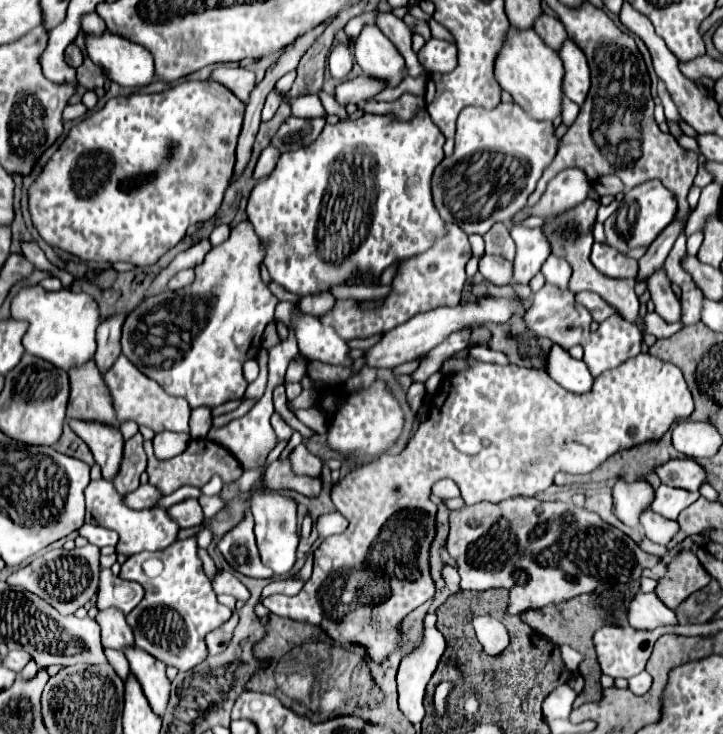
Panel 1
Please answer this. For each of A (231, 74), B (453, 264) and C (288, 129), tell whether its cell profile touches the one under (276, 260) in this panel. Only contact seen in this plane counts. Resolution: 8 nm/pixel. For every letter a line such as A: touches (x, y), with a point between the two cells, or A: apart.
A: apart
B: touches (431, 246)
C: touches (306, 145)

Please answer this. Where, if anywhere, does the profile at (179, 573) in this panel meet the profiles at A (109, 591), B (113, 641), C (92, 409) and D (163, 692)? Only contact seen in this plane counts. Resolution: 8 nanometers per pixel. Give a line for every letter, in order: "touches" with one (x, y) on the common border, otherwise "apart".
A: touches (140, 584)
B: touches (131, 629)
C: apart
D: touches (151, 655)

